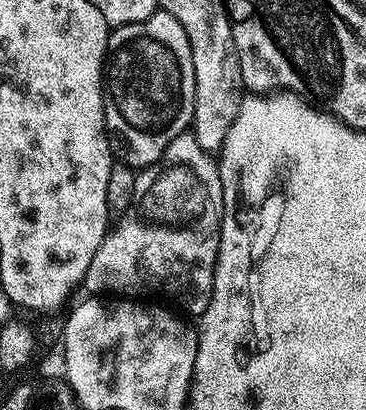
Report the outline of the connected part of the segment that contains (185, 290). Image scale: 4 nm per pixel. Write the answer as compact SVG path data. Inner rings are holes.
M191 131L179 134L171 139L167 151L163 151L155 164L137 173L131 207L112 222L103 243L99 243L99 251L95 251L95 259L91 259L91 267L85 272L84 292L116 295L121 299L156 299L174 310L186 309L193 315L207 311L207 303L213 298L224 210L223 183L214 154L204 149Z

